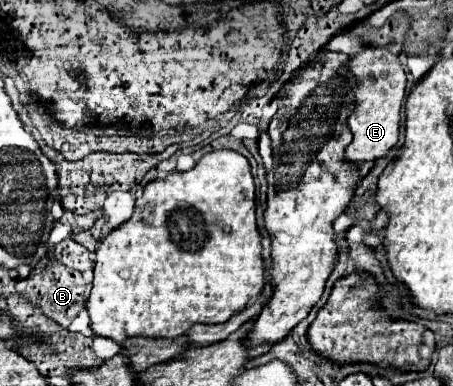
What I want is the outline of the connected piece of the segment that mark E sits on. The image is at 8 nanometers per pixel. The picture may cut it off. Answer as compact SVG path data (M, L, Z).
M365 48L359 54L349 56L347 68L357 78L355 84L355 108L347 118L347 126L353 134L351 144L345 150L345 160L357 166L365 166L367 162L375 162L397 144L399 140L399 120L401 120L401 104L405 100L405 70L395 54L385 48Z

